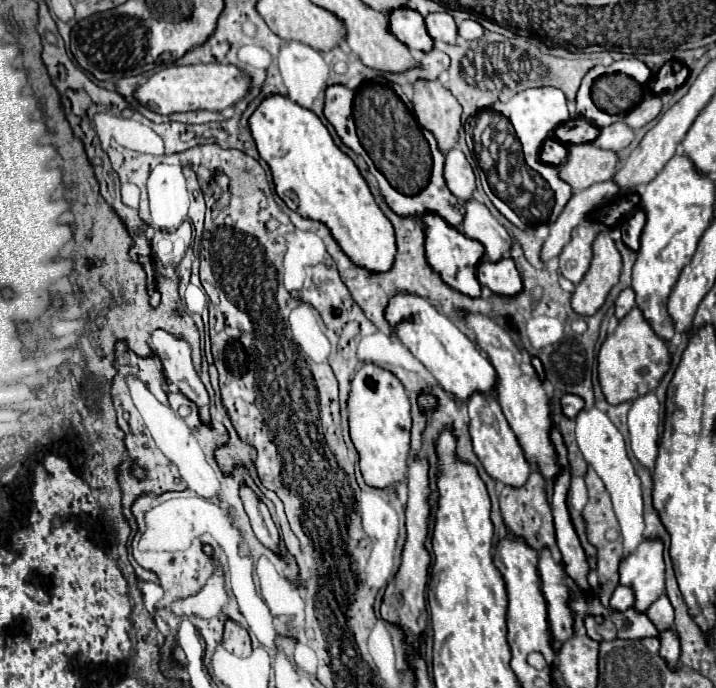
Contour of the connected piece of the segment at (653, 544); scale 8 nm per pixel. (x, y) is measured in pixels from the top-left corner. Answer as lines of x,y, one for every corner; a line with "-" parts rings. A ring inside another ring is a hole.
647,538
629,556
623,558
619,566
621,584
631,586
635,592
635,608
645,612
653,600
665,592
665,560
663,560
663,540

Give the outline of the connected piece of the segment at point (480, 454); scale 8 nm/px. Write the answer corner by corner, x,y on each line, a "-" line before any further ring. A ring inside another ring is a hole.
495,392
493,394
473,394
467,402
467,408
469,408
469,416
471,416
469,434
473,438
473,450
475,450
477,458
481,460
485,472
493,480
499,480
513,488
521,488
531,474
531,466
525,462
523,450
501,412

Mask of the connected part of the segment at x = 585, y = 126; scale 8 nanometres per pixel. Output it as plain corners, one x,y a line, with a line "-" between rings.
573,118
573,120
557,126
557,130
553,134
559,142
565,142
571,146
571,144
593,142
599,136
599,128
585,118

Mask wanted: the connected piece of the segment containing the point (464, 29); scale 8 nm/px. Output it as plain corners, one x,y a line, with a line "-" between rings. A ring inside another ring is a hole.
461,20
459,22
459,34
465,40
477,40
485,34
485,28
475,20

